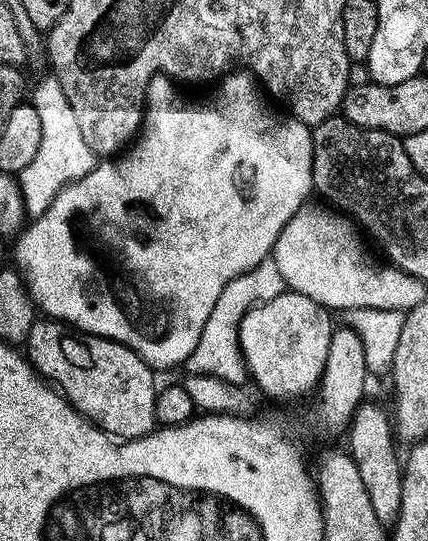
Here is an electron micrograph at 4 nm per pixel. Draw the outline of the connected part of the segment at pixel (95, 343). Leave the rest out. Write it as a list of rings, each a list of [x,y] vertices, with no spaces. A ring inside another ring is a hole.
[[[40,316],[30,328],[26,357],[45,382],[63,394],[79,414],[113,439],[140,438],[152,433],[157,425],[154,416],[157,375],[130,348],[109,338],[74,330],[54,318]]]

